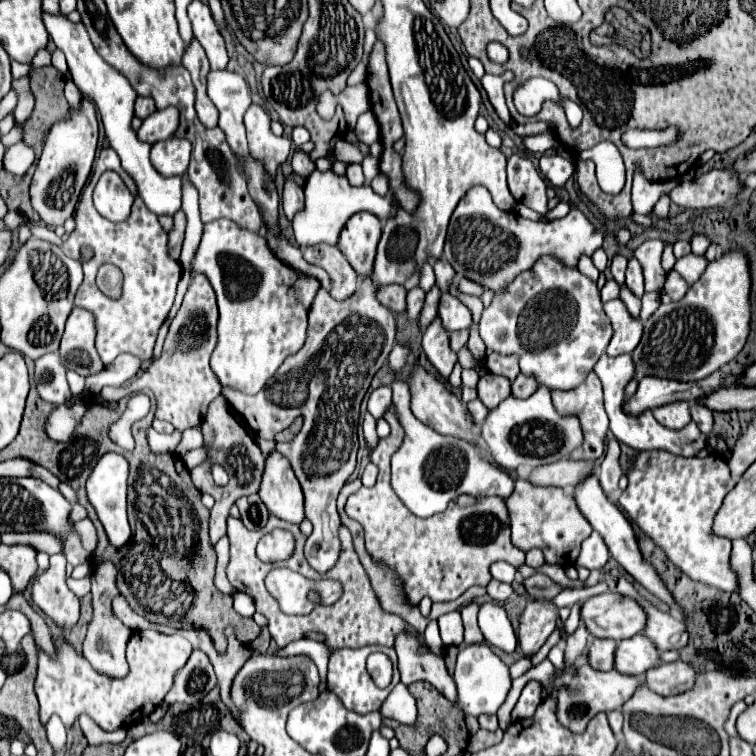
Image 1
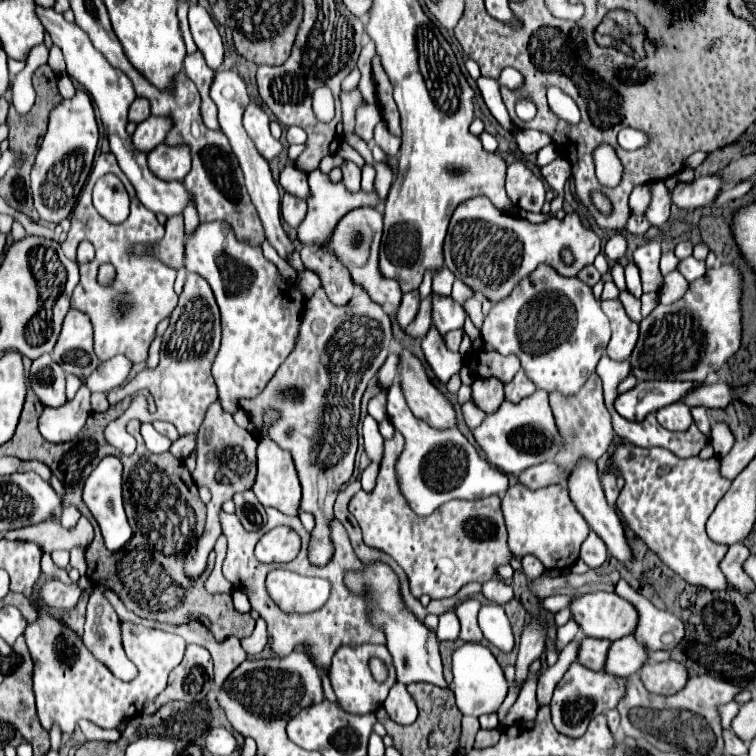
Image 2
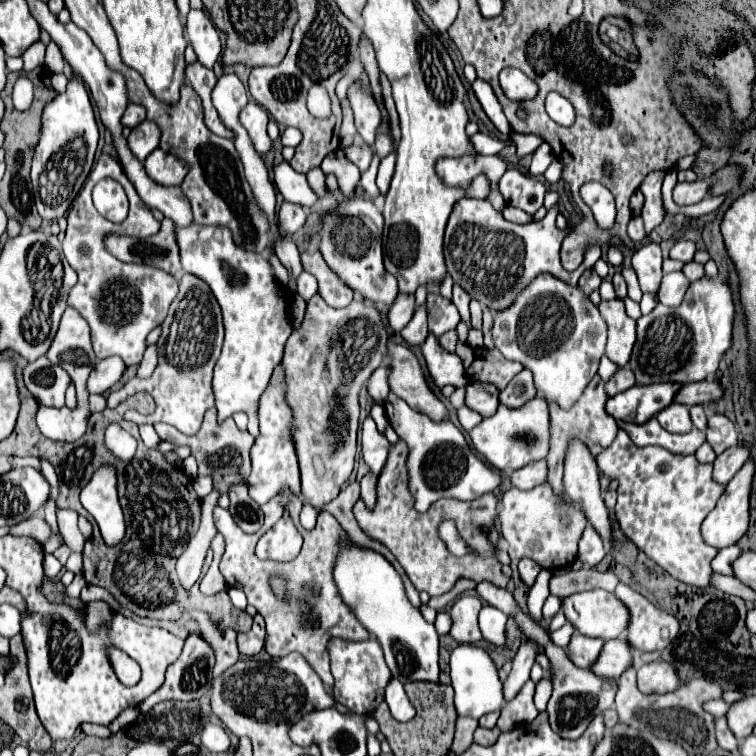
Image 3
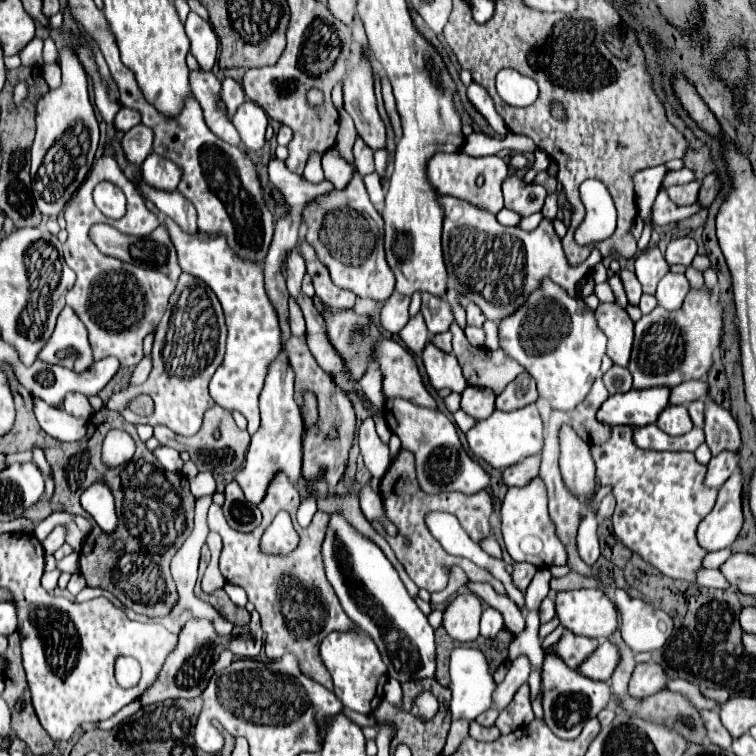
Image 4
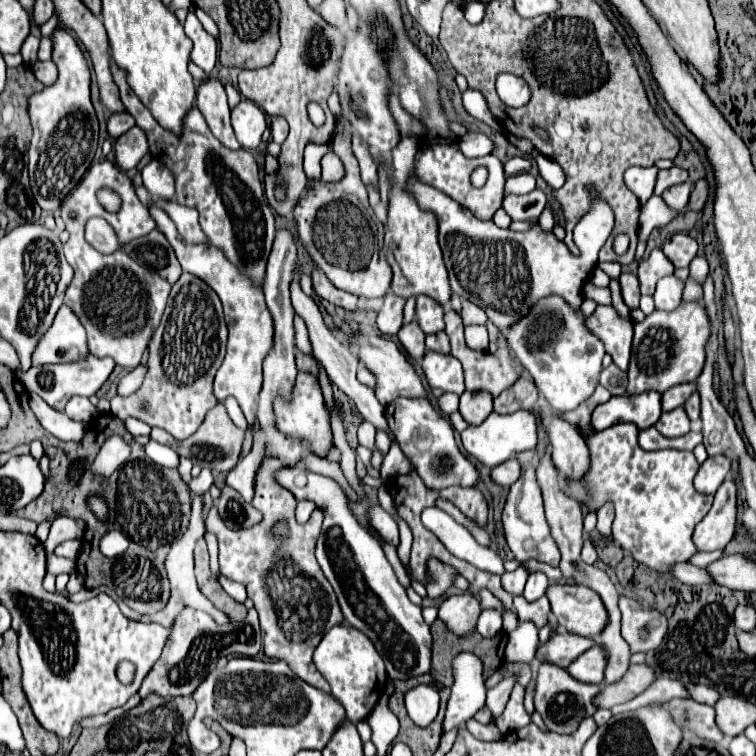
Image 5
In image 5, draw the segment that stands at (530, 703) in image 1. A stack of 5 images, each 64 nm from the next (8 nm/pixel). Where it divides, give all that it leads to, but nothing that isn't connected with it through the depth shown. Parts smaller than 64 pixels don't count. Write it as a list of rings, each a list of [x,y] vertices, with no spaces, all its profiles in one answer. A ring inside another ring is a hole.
[[[516,684],[516,688],[512,690],[512,696],[506,704],[506,710],[496,718],[494,724],[500,728],[502,734],[514,732],[514,730],[530,724],[530,714],[524,708],[524,688],[520,684]]]

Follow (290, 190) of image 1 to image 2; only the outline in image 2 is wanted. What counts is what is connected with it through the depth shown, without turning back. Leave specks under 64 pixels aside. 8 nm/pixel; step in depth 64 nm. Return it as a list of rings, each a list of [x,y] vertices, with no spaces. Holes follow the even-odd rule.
[[[284,194],[282,196],[282,206],[280,206],[282,210],[282,218],[292,226],[292,228],[296,228],[298,224],[300,224],[300,218],[304,220],[304,212],[306,212],[306,200],[302,200],[302,198],[296,198],[296,196],[292,196],[292,194]]]

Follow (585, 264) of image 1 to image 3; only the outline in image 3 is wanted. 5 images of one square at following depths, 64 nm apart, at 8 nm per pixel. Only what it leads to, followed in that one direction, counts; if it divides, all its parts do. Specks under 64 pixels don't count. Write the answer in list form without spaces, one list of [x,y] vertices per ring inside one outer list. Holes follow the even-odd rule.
[[[593,268],[586,270],[578,281],[580,289],[588,296],[599,288],[602,279],[597,275]]]

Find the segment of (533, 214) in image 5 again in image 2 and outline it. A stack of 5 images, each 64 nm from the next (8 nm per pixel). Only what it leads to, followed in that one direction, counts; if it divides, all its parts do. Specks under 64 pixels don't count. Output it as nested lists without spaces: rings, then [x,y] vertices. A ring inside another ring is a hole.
[[[514,160],[508,166],[506,192],[514,202],[514,206],[528,212],[542,212],[542,206],[546,202],[544,200],[546,190],[544,190],[542,178],[538,178],[532,172],[532,168],[522,160]]]

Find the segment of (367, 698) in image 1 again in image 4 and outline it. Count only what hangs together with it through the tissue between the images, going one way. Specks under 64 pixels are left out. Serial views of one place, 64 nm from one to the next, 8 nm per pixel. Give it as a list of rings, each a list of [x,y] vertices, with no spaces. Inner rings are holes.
[[[332,632],[322,640],[320,656],[334,680],[334,694],[338,700],[354,712],[372,714],[382,702],[382,688],[388,680],[386,664],[382,662],[374,640],[366,632]]]

